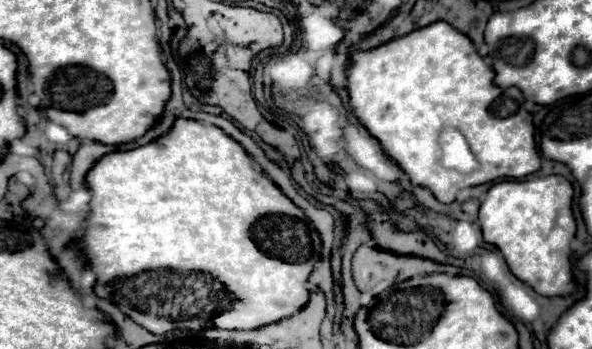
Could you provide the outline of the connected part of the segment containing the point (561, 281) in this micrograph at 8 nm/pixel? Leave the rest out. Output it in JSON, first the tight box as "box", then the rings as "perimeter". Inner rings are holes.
{"box":[479,176,575,296],"perimeter":[[[536,176],[503,180],[487,190],[479,208],[483,240],[503,254],[509,270],[541,296],[567,296],[575,292],[571,274],[571,240],[575,218],[571,212],[573,186],[563,176]]]}

